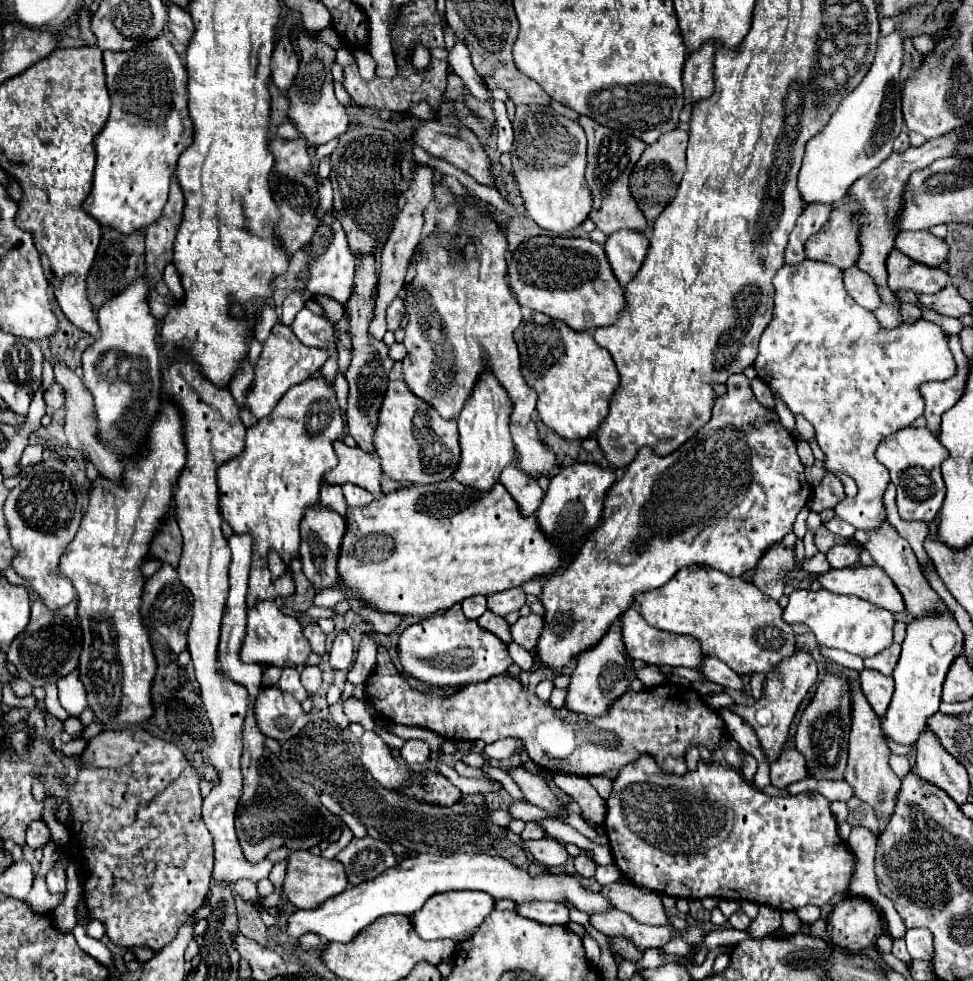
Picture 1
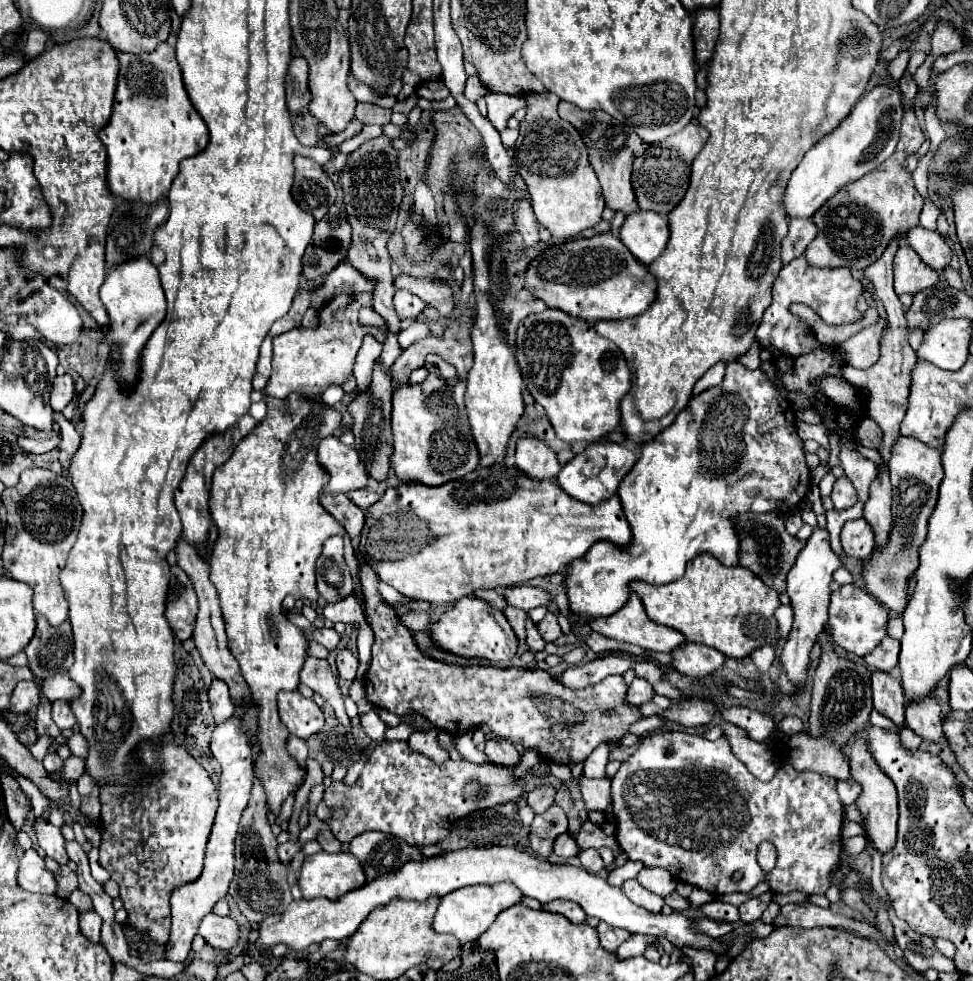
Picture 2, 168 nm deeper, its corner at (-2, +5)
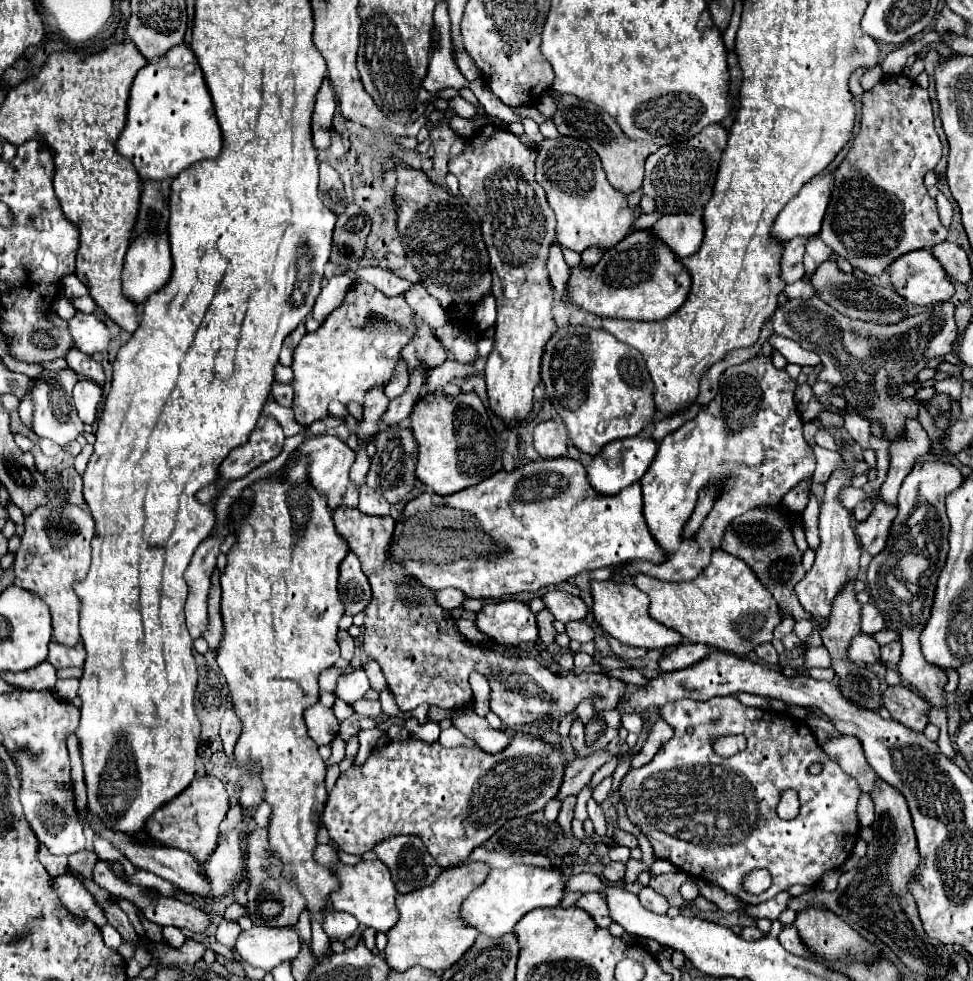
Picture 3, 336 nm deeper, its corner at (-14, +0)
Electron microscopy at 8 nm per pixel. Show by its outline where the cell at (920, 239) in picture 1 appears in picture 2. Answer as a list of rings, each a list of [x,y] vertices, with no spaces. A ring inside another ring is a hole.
[[[915,227],[907,233],[907,243],[935,271],[943,271],[951,263],[953,251],[949,249],[945,239],[937,231],[927,231],[923,227]]]

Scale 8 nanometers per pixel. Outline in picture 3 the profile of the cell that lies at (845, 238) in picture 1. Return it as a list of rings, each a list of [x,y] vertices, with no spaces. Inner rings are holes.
[[[889,76],[889,78],[883,78],[883,82],[875,84],[869,92],[863,94],[861,130],[859,130],[859,134],[855,136],[853,146],[851,146],[847,158],[841,162],[841,166],[839,166],[837,172],[835,172],[835,190],[833,190],[833,194],[831,194],[829,208],[827,208],[827,212],[825,212],[819,238],[821,238],[835,254],[839,254],[839,256],[843,256],[845,260],[849,260],[853,268],[859,268],[859,270],[863,270],[863,272],[869,274],[869,276],[881,276],[899,256],[903,256],[903,254],[907,254],[907,252],[921,250],[921,248],[927,248],[927,250],[929,250],[931,246],[943,242],[943,240],[947,238],[947,230],[945,230],[945,226],[939,222],[937,204],[935,204],[935,200],[927,194],[927,188],[925,188],[925,184],[923,184],[923,176],[925,176],[929,170],[933,170],[933,168],[937,166],[939,160],[941,160],[941,142],[939,142],[937,132],[935,132],[933,108],[927,90],[922,89],[919,84],[915,84],[913,80],[909,80],[909,78],[905,78],[905,76]]]

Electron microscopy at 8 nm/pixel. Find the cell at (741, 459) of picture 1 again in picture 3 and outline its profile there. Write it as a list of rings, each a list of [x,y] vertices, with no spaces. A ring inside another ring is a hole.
[[[753,358],[739,366],[731,366],[721,374],[719,394],[707,406],[703,406],[695,418],[687,420],[681,428],[677,428],[675,432],[663,438],[663,442],[657,448],[653,464],[641,478],[643,512],[645,512],[643,516],[651,530],[651,536],[667,554],[665,562],[651,564],[651,562],[635,560],[635,562],[621,564],[613,580],[631,578],[635,574],[647,574],[665,582],[689,582],[697,578],[709,566],[711,552],[721,548],[725,528],[733,518],[753,508],[777,506],[791,488],[795,488],[799,482],[809,480],[813,476],[815,454],[803,438],[803,420],[797,414],[795,388],[797,384],[787,376],[785,370],[777,370],[771,364],[771,358]],[[715,484],[721,486],[723,492],[719,492],[719,498],[715,500],[713,516],[709,512],[701,528],[691,538],[685,538],[683,528],[695,510],[699,492]]]

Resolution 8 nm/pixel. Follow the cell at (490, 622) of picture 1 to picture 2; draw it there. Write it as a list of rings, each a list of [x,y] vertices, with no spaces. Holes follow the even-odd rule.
[[[507,607],[507,609],[503,609],[503,613],[507,615],[513,631],[519,637],[519,641],[525,641],[525,619],[527,619],[527,613],[523,609],[515,609],[515,607]]]

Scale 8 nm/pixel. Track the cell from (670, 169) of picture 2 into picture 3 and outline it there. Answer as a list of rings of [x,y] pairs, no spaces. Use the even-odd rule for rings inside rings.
[[[719,124],[707,126],[687,142],[661,146],[645,162],[645,178],[641,184],[643,196],[655,200],[655,206],[663,214],[695,214],[701,212],[713,194],[713,182],[717,176],[719,158],[727,142],[727,132]]]

